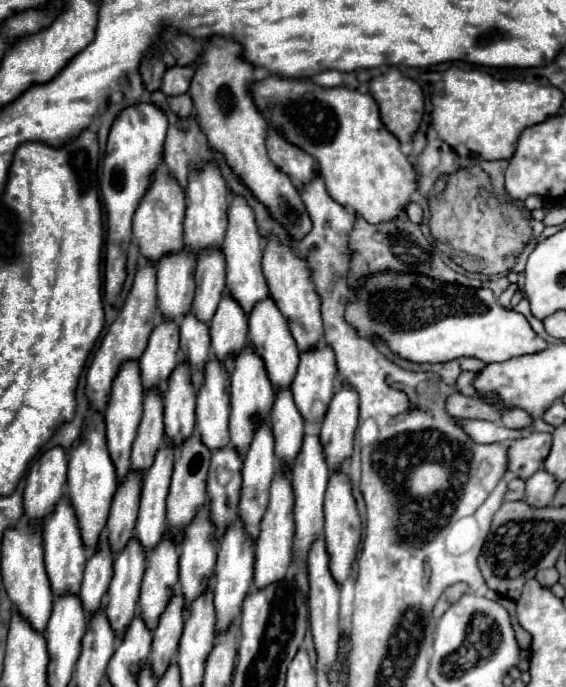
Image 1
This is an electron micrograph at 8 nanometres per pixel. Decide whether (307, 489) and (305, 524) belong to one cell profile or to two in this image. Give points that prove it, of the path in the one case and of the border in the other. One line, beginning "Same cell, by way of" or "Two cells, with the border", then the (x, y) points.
Same cell, by way of (304, 513)

